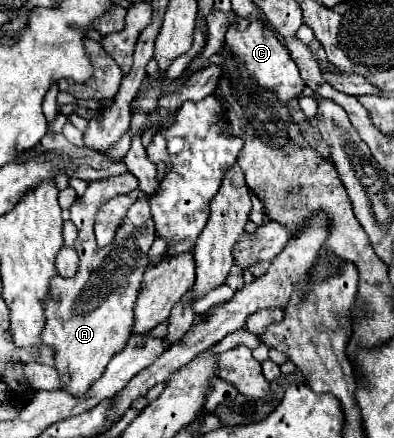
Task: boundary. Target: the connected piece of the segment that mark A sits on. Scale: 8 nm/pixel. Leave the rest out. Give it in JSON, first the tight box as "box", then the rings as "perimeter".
{"box":[42,176,156,396],"perimeter":[[[112,176],[108,180],[90,182],[84,196],[70,206],[70,220],[78,216],[78,240],[74,250],[80,256],[80,268],[74,278],[56,276],[50,282],[50,302],[46,304],[46,326],[42,342],[54,348],[56,370],[62,378],[62,390],[82,396],[92,382],[106,370],[114,354],[118,354],[132,336],[134,304],[142,288],[142,276],[148,268],[148,250],[156,240],[150,204],[140,198],[132,204],[116,230],[114,240],[100,248],[94,234],[94,216],[102,202],[138,188],[134,176]]]}

